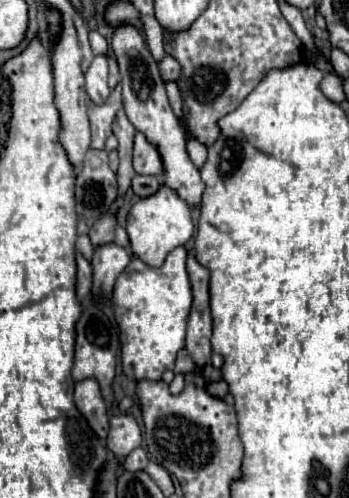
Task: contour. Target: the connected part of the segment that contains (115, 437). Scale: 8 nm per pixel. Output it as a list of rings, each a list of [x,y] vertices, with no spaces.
[[[113,415],[109,421],[109,437],[107,437],[107,447],[113,451],[119,459],[127,457],[135,447],[141,445],[141,429],[137,421],[131,415]]]

